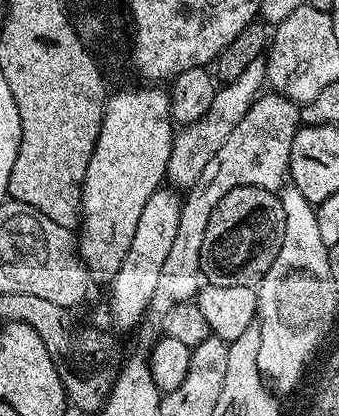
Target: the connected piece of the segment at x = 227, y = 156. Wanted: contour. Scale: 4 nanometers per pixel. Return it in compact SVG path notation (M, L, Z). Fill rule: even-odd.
M275 92L261 93L256 103L238 120L238 128L230 132L226 144L218 148L216 155L206 164L202 176L183 195L178 220L178 236L162 263L162 272L158 275L158 285L154 287L154 296L148 305L148 314L163 316L183 302L191 302L197 292L206 285L204 270L200 266L202 240L206 240L206 224L218 208L218 204L234 188L257 186L273 192L284 189L289 177L288 161L290 148L297 130L302 123L300 106L292 102L285 94Z

